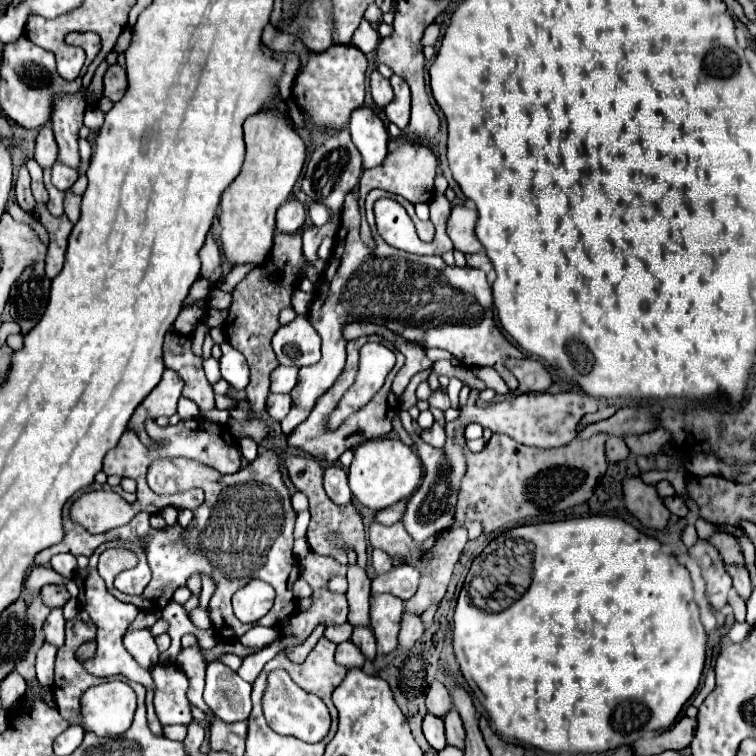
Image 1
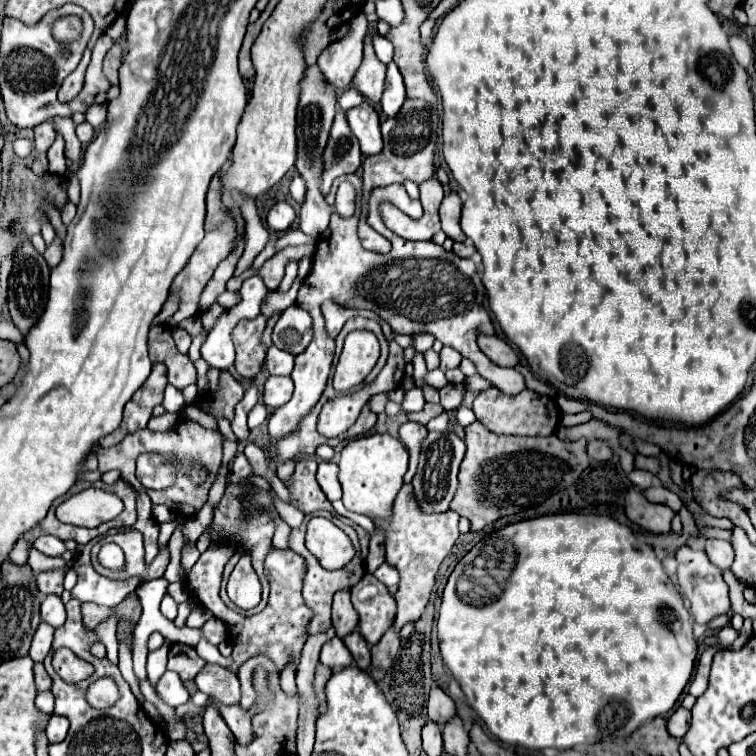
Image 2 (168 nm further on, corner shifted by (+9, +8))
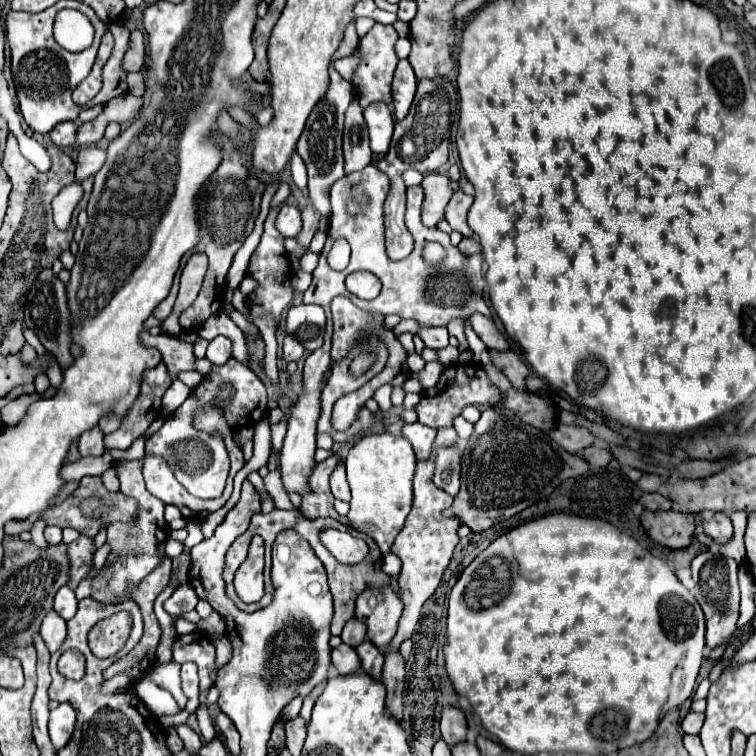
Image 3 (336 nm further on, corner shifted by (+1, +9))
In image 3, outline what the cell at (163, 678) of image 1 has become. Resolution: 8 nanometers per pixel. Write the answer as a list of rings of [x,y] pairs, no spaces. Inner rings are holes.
[[[183,663],[181,665],[181,687],[183,693],[187,695],[187,711],[195,713],[199,707],[199,677],[197,677],[197,667],[193,663]]]

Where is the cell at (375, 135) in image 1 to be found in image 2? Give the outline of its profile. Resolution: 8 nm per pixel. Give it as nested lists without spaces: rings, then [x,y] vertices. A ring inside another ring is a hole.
[[[363,102],[357,108],[347,110],[347,120],[361,142],[361,152],[365,156],[379,154],[383,148],[383,138],[381,138],[381,126],[379,126],[379,114],[369,102]]]

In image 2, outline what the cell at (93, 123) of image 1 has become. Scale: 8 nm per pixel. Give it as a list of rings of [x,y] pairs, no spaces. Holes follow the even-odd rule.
[[[93,104],[89,110],[87,110],[87,122],[93,126],[93,128],[101,128],[105,118],[107,118],[107,106],[105,104]]]

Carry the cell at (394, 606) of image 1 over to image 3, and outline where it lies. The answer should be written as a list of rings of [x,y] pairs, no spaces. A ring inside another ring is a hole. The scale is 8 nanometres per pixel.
[[[389,585],[365,589],[357,597],[355,615],[367,625],[367,637],[375,647],[387,647],[387,643],[391,643],[401,613],[403,601]]]

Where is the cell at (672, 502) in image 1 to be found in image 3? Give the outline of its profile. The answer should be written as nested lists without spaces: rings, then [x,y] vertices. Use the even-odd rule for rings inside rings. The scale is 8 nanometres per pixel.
[[[643,493],[641,497],[641,503],[645,509],[649,511],[659,511],[659,509],[671,509],[673,507],[673,501],[661,493]]]

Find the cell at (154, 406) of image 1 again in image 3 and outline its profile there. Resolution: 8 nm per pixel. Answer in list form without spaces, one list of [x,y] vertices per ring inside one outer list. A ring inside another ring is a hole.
[[[159,363],[155,369],[145,371],[141,393],[127,413],[127,417],[121,421],[121,427],[113,431],[111,435],[105,435],[105,447],[117,447],[117,449],[129,449],[131,443],[141,437],[149,425],[159,417],[161,413],[161,399],[167,387],[171,385],[171,377],[167,373],[165,363]]]

